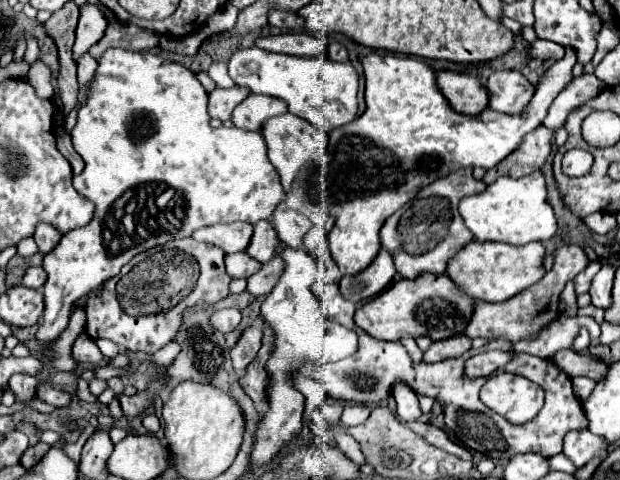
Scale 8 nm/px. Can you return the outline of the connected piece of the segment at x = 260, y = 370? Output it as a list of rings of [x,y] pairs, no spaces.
[[[264,325],[262,349],[258,351],[256,359],[246,367],[246,373],[240,377],[242,389],[246,391],[246,395],[250,395],[250,399],[256,405],[264,405],[266,403],[266,381],[268,381],[266,361],[268,361],[268,353],[270,353],[270,341],[272,341],[272,331]]]

